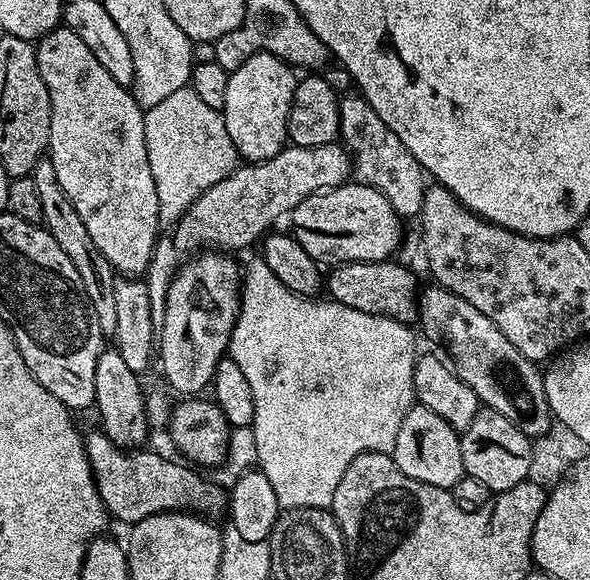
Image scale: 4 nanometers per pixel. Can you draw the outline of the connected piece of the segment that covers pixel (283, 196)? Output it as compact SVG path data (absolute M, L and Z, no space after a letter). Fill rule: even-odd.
M338 141L321 144L317 148L301 148L290 144L284 146L282 152L264 162L253 162L240 165L238 170L221 180L221 184L213 184L198 200L181 216L181 220L170 231L171 238L160 237L155 243L155 253L147 266L145 281L149 292L151 319L156 328L163 324L165 312L165 296L169 292L169 284L175 277L176 270L188 256L198 255L210 248L215 252L236 252L260 241L272 229L278 218L286 219L292 210L309 196L319 194L323 190L332 190L343 186L353 178L353 159L346 147Z

